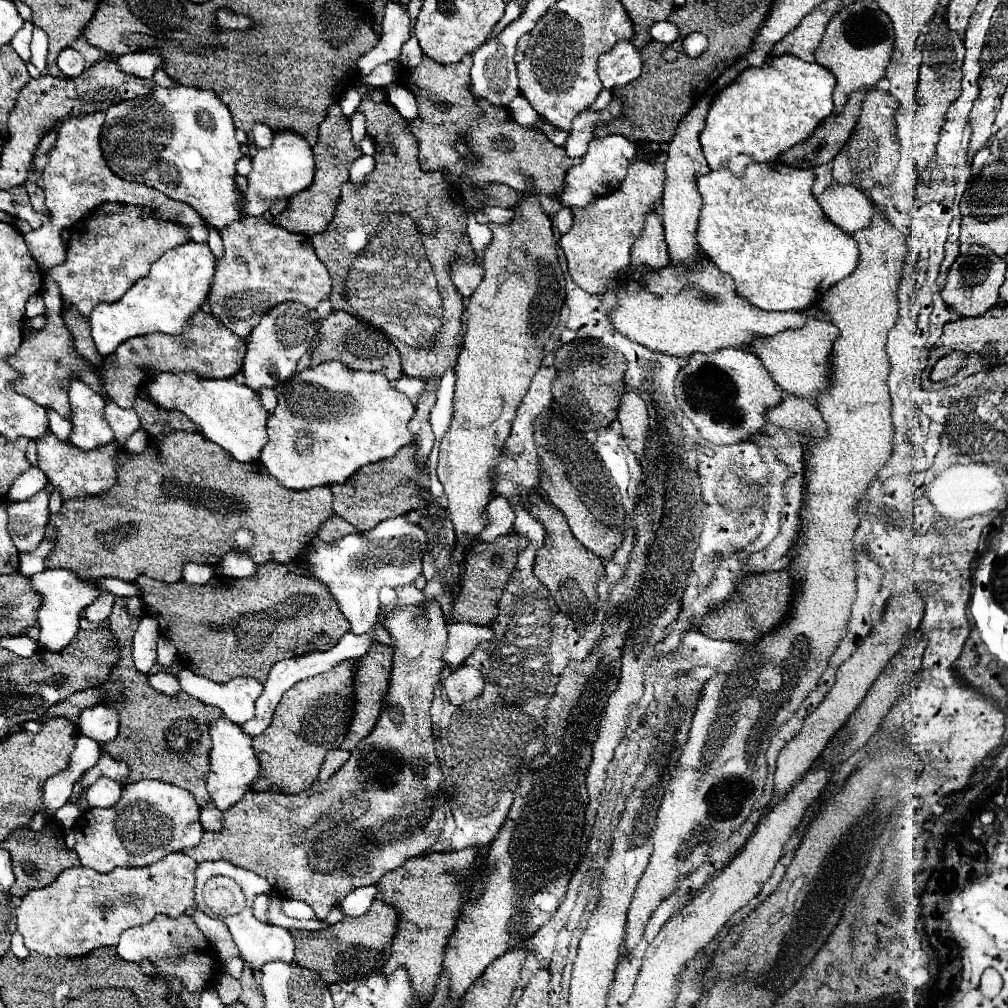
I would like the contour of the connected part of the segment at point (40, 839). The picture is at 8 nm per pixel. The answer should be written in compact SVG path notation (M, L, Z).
M51 818L41 832L33 832L29 828L19 828L7 836L7 840L1 842L5 850L11 852L13 860L13 872L15 872L15 884L11 886L11 894L17 898L23 898L29 888L45 888L53 884L53 880L67 868L79 866L79 858L73 850L65 846L65 832L63 828Z

